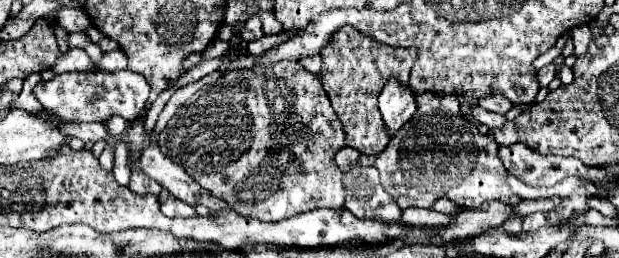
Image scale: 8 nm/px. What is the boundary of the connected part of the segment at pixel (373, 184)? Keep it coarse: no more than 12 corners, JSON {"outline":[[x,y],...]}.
{"outline":[[374,166],[344,178],[344,208],[394,226],[402,210],[384,192]]}

